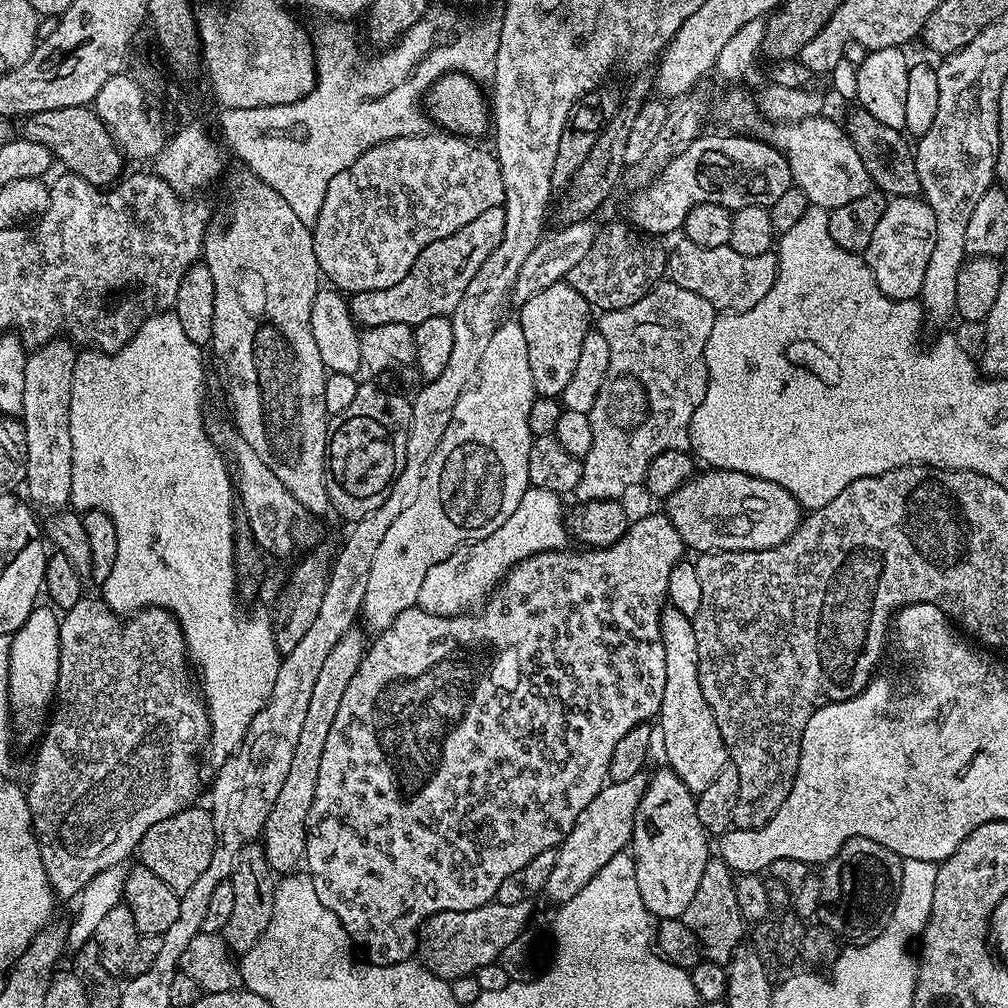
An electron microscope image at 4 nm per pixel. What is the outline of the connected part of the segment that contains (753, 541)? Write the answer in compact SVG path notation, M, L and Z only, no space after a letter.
M721 468L702 472L693 475L691 480L687 480L666 501L666 507L668 507L666 514L672 525L678 530L685 549L692 551L693 548L693 553L696 554L770 550L774 546L786 542L786 538L790 538L790 534L794 534L794 530L802 519L802 509L800 503L788 490L769 480L741 472L731 472Z

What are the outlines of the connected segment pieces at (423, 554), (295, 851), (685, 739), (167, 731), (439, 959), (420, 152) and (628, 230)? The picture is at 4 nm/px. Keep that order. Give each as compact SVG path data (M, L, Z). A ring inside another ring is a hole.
M505 319L496 328L494 338L490 338L490 346L486 346L486 354L482 354L480 371L474 383L460 395L454 406L450 426L446 426L446 434L442 434L442 442L438 442L438 446L426 466L422 486L418 486L418 498L414 498L414 502L410 506L406 506L406 510L402 510L402 514L398 514L397 520L390 525L390 530L386 530L386 538L382 538L382 543L378 545L378 551L374 554L374 563L370 566L370 579L366 581L366 598L362 609L362 624L364 620L363 627L369 633L371 633L370 631L372 634L385 632L394 622L394 618L398 618L398 614L402 614L402 610L417 607L418 590L422 590L422 578L426 578L426 570L430 570L430 566L442 562L457 548L462 548L466 544L472 544L476 540L494 534L494 530L498 530L498 526L502 526L502 522L506 522L506 518L510 518L510 514L514 514L514 510L518 510L518 502L522 502L522 494L530 487L528 467L530 466L530 446L534 439L530 430L530 406L534 406L536 397L534 378L530 378L530 353L526 351L526 334L522 334L519 319Z
M356 626L342 634L342 638L322 665L318 682L314 682L314 691L310 693L310 706L306 709L302 731L298 733L298 742L294 745L290 771L282 781L282 790L278 790L278 798L274 798L274 806L270 806L270 814L264 823L262 843L273 873L293 873L303 861L310 802L314 802L314 789L318 787L318 762L322 762L322 750L326 747L330 726L338 715L338 706L346 694L346 686L350 686L350 678L354 678L364 657L366 639L364 640L363 635L365 633Z
M665 607L660 613L660 629L666 650L666 691L658 717L658 740L664 743L667 767L693 794L699 794L729 764L728 751L722 742L722 730L714 722L714 710L710 710L698 682L698 642L694 642L692 617Z
M82 598L74 606L70 606L59 617L60 626L60 665L58 680L51 709L52 721L40 740L40 749L36 752L36 761L32 764L32 781L26 784L26 795L30 814L32 815L32 835L38 850L42 854L42 866L46 870L46 878L50 882L53 893L64 900L79 897L80 891L100 872L108 868L123 865L128 855L135 853L140 847L142 834L154 826L154 822L162 822L162 818L170 818L183 808L189 807L192 795L200 788L200 778L196 770L196 755L205 751L208 743L208 710L201 693L194 687L194 680L188 677L190 657L184 642L184 631L180 622L167 608L149 608L141 610L131 617L129 624L120 624L121 617L111 612L103 599L88 600Z
M526 898L522 902L514 902L514 906L502 906L495 902L486 906L478 906L474 910L462 910L461 912L436 912L426 921L422 929L422 957L423 963L429 972L433 972L438 978L449 982L463 976L475 976L476 971L482 966L490 966L499 961L502 950L518 938L529 927L528 919L532 916L531 899Z
M422 130L417 136L398 136L393 140L384 140L381 144L375 144L370 150L362 153L346 170L342 170L342 174L334 174L334 178L330 178L330 186L326 186L326 198L322 201L322 210L318 210L316 223L311 225L312 241L321 273L327 279L329 276L333 280L329 281L341 293L355 294L366 290L386 290L386 286L394 286L394 282L402 282L402 278L406 278L406 274L410 274L410 266L414 266L418 254L422 254L422 250L426 250L426 246L430 246L430 242L438 242L438 238L446 238L450 234L462 230L462 226L466 226L466 222L474 222L474 218L478 218L478 214L503 205L504 182L500 176L500 162L489 149L487 152L486 149L476 145L479 143L447 130L428 131Z
M623 223L601 227L589 252L575 263L566 277L566 283L578 290L578 294L582 294L582 298L586 298L586 302L601 313L638 302L638 298L655 288L666 276L668 252L660 245L663 243L632 227L631 223Z

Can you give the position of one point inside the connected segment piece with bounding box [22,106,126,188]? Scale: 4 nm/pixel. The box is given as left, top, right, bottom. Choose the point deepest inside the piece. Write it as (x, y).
(77, 136)

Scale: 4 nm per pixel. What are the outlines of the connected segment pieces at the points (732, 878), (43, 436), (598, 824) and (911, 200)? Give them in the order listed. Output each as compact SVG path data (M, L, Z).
M710 858L706 862L706 870L702 870L702 879L698 882L698 891L690 906L686 906L683 914L684 924L694 933L700 944L700 951L707 959L716 964L728 965L737 948L741 947L746 921L742 918L742 910L738 910L738 894L736 893L736 876L726 862L719 858Z
M52 339L44 347L35 349L26 362L26 391L22 394L22 423L26 434L28 457L24 484L26 489L28 488L27 499L37 509L60 510L72 499L70 494L72 477L70 402L78 352L69 341L66 341L67 343L62 341Z
M644 772L634 774L634 778L626 778L626 782L605 783L604 789L593 798L590 806L578 814L578 822L570 830L570 834L557 847L554 868L550 870L543 891L554 904L561 904L574 898L590 878L594 876L614 858L615 854L625 851L632 841L634 818L638 810L638 802L646 790L649 777Z
M920 196L891 197L886 210L882 210L882 218L870 238L870 246L862 253L868 262L868 269L874 274L874 282L878 290L882 290L882 294L886 294L891 300L917 299L922 290L922 282L926 278L926 266L930 266L930 254L934 254L935 241L936 219L934 210L927 200Z

